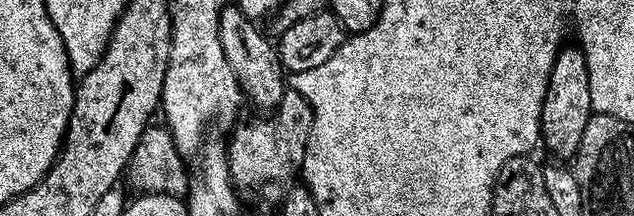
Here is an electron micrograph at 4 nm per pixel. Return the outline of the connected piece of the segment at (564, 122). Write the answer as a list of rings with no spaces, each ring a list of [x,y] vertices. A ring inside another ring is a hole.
[[[578,46],[561,47],[556,53],[556,61],[548,75],[546,98],[542,102],[540,115],[540,138],[543,147],[553,152],[555,159],[568,162],[575,157],[578,146],[582,142],[582,133],[586,130],[586,122],[592,117],[592,99],[590,98],[590,74],[586,70],[584,52]]]

